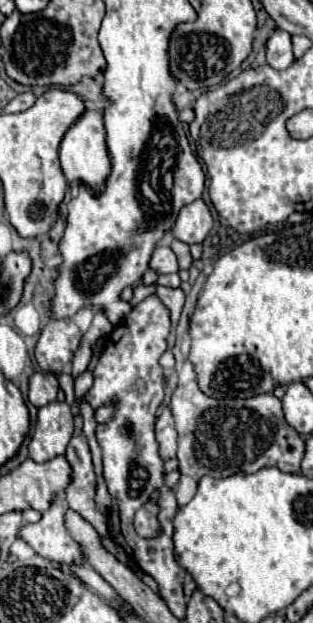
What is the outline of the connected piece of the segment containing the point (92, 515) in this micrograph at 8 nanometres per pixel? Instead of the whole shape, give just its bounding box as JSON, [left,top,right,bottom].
[65,433,109,537]

